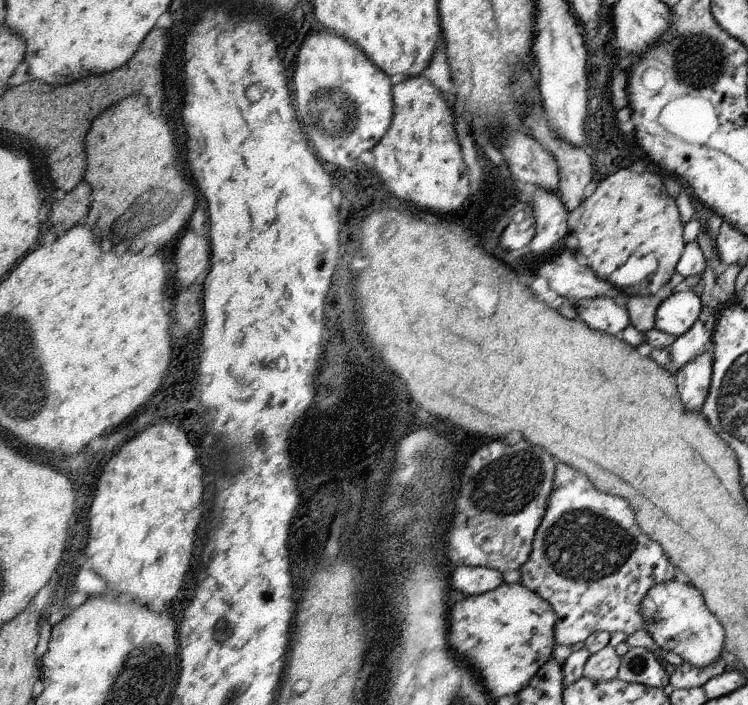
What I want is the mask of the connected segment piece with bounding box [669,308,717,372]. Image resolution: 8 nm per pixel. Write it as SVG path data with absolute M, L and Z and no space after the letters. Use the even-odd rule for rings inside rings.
M703 308L695 326L687 334L675 338L675 342L669 346L669 362L675 368L675 372L705 352L705 346L707 342L711 342L715 326L717 312L709 312L707 308Z

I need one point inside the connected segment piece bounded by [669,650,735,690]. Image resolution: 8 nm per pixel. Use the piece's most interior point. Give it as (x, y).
(686, 676)

